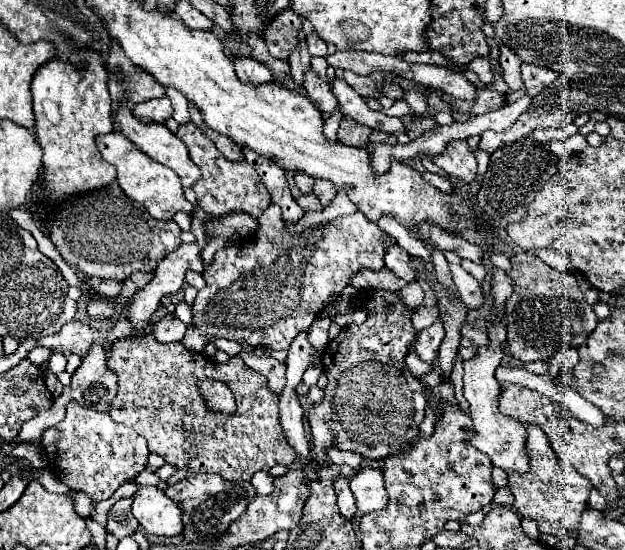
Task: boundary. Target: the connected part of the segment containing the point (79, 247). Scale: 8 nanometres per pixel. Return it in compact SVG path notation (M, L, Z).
M112 183L108 187L100 187L94 191L78 193L76 197L66 199L62 205L56 207L56 211L50 211L44 219L40 219L40 225L48 239L54 243L56 251L62 255L62 259L82 277L92 279L112 279L112 281L124 281L134 271L154 271L156 265L172 253L176 247L180 247L180 227L176 221L160 221L154 219L140 203L128 199L118 183Z

